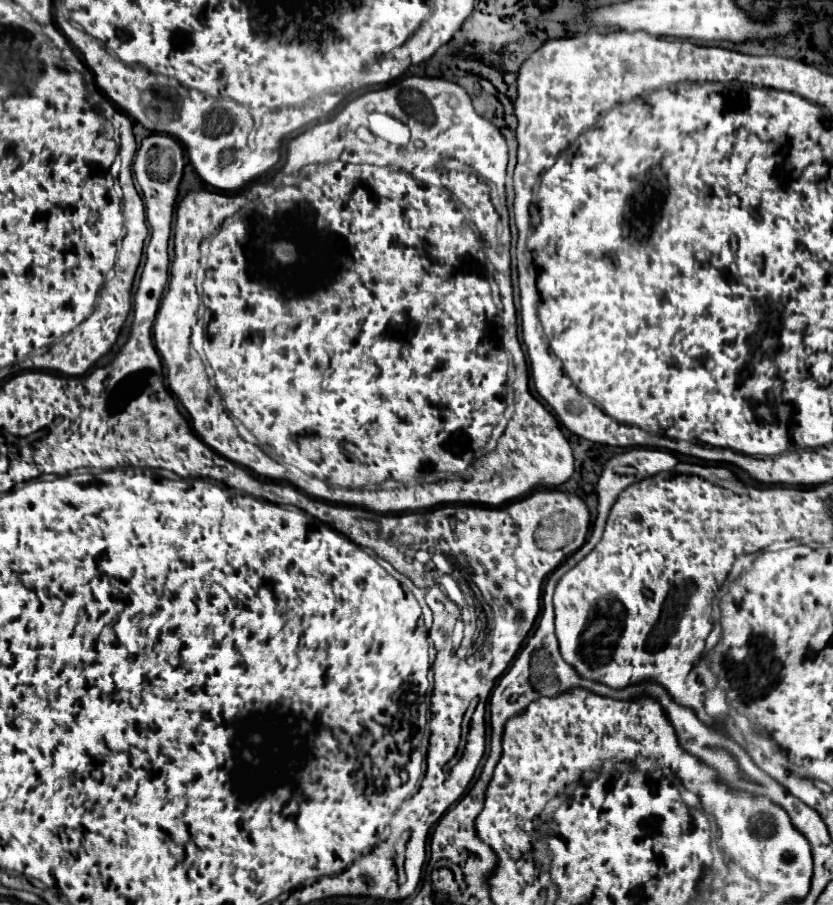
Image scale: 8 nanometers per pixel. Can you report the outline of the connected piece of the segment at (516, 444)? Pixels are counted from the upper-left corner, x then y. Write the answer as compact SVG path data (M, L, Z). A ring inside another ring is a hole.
M411 75L411 76L406 76L406 77L404 77L404 80L398 80L398 82L396 82L396 84L390 84L390 86L384 86L384 88L380 88L380 90L372 90L372 92L366 92L366 94L362 94L362 96L360 96L360 98L356 98L356 100L352 100L352 102L350 102L350 104L346 104L346 106L344 106L344 108L342 108L342 110L340 110L340 112L338 112L338 114L336 114L336 116L334 116L334 118L332 118L332 128L340 128L340 130L338 130L338 132L334 132L334 130L328 130L328 136L336 136L336 134L340 134L340 138L328 138L328 144L332 144L332 146L334 146L334 152L332 152L332 154L334 154L334 156L332 156L332 160L336 160L336 158L338 158L338 159L339 159L339 160L336 160L336 162L332 162L332 164L316 164L316 165L314 165L314 167L313 167L313 166L312 166L312 167L309 167L309 166L306 166L306 167L304 167L304 168L302 168L302 172L300 172L300 174L298 174L298 176L294 176L294 174L286 174L286 173L285 173L285 172L284 172L284 173L282 173L282 172L281 172L281 171L282 171L282 169L281 169L281 170L280 170L280 171L279 171L279 172L277 172L277 173L276 173L276 174L275 174L275 175L274 175L274 176L273 176L273 177L272 177L272 178L271 178L271 179L269 179L269 180L267 180L267 181L269 181L269 182L263 182L263 181L262 181L262 182L261 182L261 181L258 181L258 182L257 182L257 184L258 184L258 185L259 185L259 186L258 186L258 185L254 185L254 186L255 186L255 187L254 187L254 186L253 186L253 187L251 187L251 189L250 189L250 192L251 192L251 194L252 194L252 196L250 196L250 194L248 194L248 196L246 196L246 200L241 200L241 199L242 199L242 198L241 198L241 196L238 196L238 195L235 195L235 196L233 196L233 195L227 195L227 194L222 194L222 192L210 192L210 190L194 190L194 192L190 192L190 194L186 194L186 196L184 196L184 198L182 198L182 202L180 202L180 204L178 204L178 212L176 212L176 226L174 226L174 260L172 260L172 266L170 266L170 284L168 284L168 292L166 292L166 294L164 294L164 298L162 298L162 302L160 302L160 308L158 308L158 314L156 314L156 322L154 322L154 344L156 344L156 350L158 350L158 354L160 354L160 356L162 356L162 360L164 360L164 364L166 364L166 368L168 368L168 386L170 386L170 392L172 392L172 394L174 394L174 396L176 396L176 398L178 398L178 400L180 400L180 402L182 402L182 406L184 406L184 408L186 408L186 410L188 410L188 414L190 414L190 418L192 418L192 428L194 428L194 430L196 430L196 434L198 434L198 436L200 436L200 438L202 438L202 440L204 440L204 442L206 442L206 444L210 444L210 448L214 448L214 450L216 450L216 452L220 452L220 454L222 454L222 456L226 456L226 458L228 458L228 460L232 460L232 462L236 462L236 464L242 464L242 466L246 466L246 468L250 468L250 470L254 470L254 472L256 472L256 474L260 474L260 476L266 476L266 478L272 478L272 480L284 480L284 482L290 482L290 484L294 484L294 486L298 486L298 488L302 488L302 490L304 490L304 492L306 492L306 494L310 494L310 496L314 496L314 498L320 498L320 500L328 500L328 502L336 502L336 504L348 504L348 506L362 506L362 508L368 508L368 510L374 510L374 512L380 512L380 514L398 514L398 512L408 512L408 510L426 510L426 508L434 508L434 506L438 506L438 504L484 504L484 506L490 506L490 508L498 508L498 506L504 506L504 504L506 504L506 502L510 502L510 500L518 500L518 498L524 498L524 496L526 496L526 494L530 494L530 492L528 492L528 490L534 490L534 488L542 488L542 486L546 486L546 488L554 488L554 486L560 486L560 484L564 484L564 482L566 482L566 480L568 480L568 478L570 478L570 476L572 476L572 475L573 475L573 473L574 473L574 456L573 456L573 452L572 452L572 448L570 448L570 443L569 443L569 441L568 441L568 440L567 440L567 439L566 439L566 438L565 438L565 436L564 436L564 434L563 434L563 433L562 433L562 430L561 430L561 428L560 428L560 426L559 426L559 424L558 424L558 420L556 420L556 418L554 418L554 414L552 414L552 412L548 412L548 410L546 410L546 408L544 408L544 406L542 406L542 404L540 404L540 402L538 402L538 400L536 400L536 398L534 398L534 396L532 396L532 394L530 394L530 390L528 390L528 382L529 382L529 376L528 376L528 366L527 366L527 363L526 363L526 358L525 358L525 354L522 354L522 348L521 348L521 345L520 345L520 342L519 342L519 340L518 340L518 337L517 337L517 322L516 322L516 309L515 309L515 305L514 305L514 299L513 299L513 287L512 287L512 281L511 281L511 278L510 278L510 266L511 266L511 257L510 257L510 240L511 240L511 231L510 231L510 225L509 225L509 212L508 212L508 206L507 206L507 195L506 195L506 177L507 177L507 164L508 164L508 159L509 159L509 154L508 154L508 147L507 147L507 143L506 143L506 141L505 141L505 139L504 139L504 136L502 136L502 134L500 134L500 130L498 130L498 128L496 128L496 126L494 126L494 124L492 124L492 122L488 122L488 120L484 120L484 118L482 118L482 116L478 116L478 114L476 114L476 110L474 110L474 106L472 106L472 100L470 100L470 96L468 96L468 94L466 94L466 90L464 90L464 88L462 88L462 86L458 86L458 84L454 84L454 82L448 82L448 80L444 80L444 79L442 79L442 78L437 78L437 77L427 77L427 76L422 76L422 77L420 77L420 76L413 76L413 75ZM372 112L380 112L380 114L388 114L388 116L392 116L392 117L393 117L393 118L394 118L394 120L400 120L400 122L402 122L402 124L406 124L406 126L408 126L408 124L418 124L418 126L420 126L420 124L422 124L422 122L424 122L424 124L432 124L432 126L430 126L430 132L428 132L428 136L426 136L426 146L440 146L440 158L442 158L442 160L446 160L446 162L448 162L448 170L444 170L444 168L442 168L442 164L440 164L440 170L442 170L442 180L440 180L440 172L438 172L438 170L436 170L436 168L434 168L434 160L432 160L432 158L434 158L434 148L410 148L410 142L408 142L408 144L406 144L406 146L394 146L394 144L390 144L390 142L386 142L386 140L382 140L382 138L378 138L378 136L374 136L374 134L372 134L372 132L370 132L370 128L368 128L368 126L370 126L370 120L368 120L368 116L370 116L370 114L372 114ZM346 134L354 134L354 136L356 136L356 140L354 140L354 144L346 144L346 150L344 150L344 152L340 152L340 142L344 142L344 140L346 140L346 142L350 142L350 140L348 140L348 138L346 138ZM211 238L212 238L212 246L210 246L210 258L208 258L208 257L206 257L206 255L205 255L205 254L203 254L203 251L201 251L201 247L209 247L209 242L208 242L208 241L209 241L209 240L210 240L210 239L211 239ZM278 240L286 240L286 242L292 242L292 244L294 244L294 246L296 246L296 250L298 250L298 252L300 252L300 256L302 256L302 264L298 264L298 262L296 262L296 266L294 266L294 268L298 268L298 270L294 270L294 268L286 268L286 266L284 266L284 264L280 264L280 260L278 260L278 252L276 252L276 250L278 250L278 248L274 248L274 244L276 244L276 242L278 242ZM203 293L204 293L204 298L202 298L202 302L204 302L204 306L206 306L206 314L204 314L204 320L202 320L202 324L204 324L204 332L206 332L206 344L204 344L204 352L206 352L206 360L208 360L208 362L210 362L210 366L212 366L212 368L214 368L214 376L216 376L216 388L218 388L218 392L220 392L220 394L218 394L218 392L216 392L216 388L214 388L214 390L212 390L212 388L210 388L210 376L208 376L208 372L206 372L206 368L204 368L204 362L202 362L202 360L200 360L200 356L198 356L198 352L196 352L196 350L194 350L194 348L192 348L192 342L190 342L190 336L192 336L192 328L194 328L194 324L196 324L196 322L198 322L198 304L200 304L200 299L201 299L201 296L203 296ZM508 389L511 389L511 391L514 391L514 397L513 397L513 399L514 399L514 416L512 416L512 418L510 418L510 422L508 422L508 426L506 426L506 430L504 430L504 434L502 434L502 436L500 436L500 440L498 440L498 446L496 446L496 448L494 448L494 450L492 450L492 452L488 452L488 453L486 453L486 454L483 454L483 455L484 455L484 456L481 456L481 455L480 455L480 458L478 458L478 457L479 457L479 456L478 456L478 454L477 454L477 453L478 453L478 451L476 451L476 450L478 450L478 448L482 448L482 446L484 446L484 444L486 444L486 440L488 440L488 436L490 436L490 432L492 432L492 426L494 426L494 420L498 420L498 418L500 418L500 414L502 414L502 410L504 410L504 408L506 408L506 395L507 395L507 391L508 391ZM220 396L222 396L222 400L224 400L224 406L226 406L226 410L228 410L228 412L230 412L230 414L232 414L232 416L236 416L236 418L238 418L238 420L240 420L240 422L242 422L242 424L244 424L244 426L246 426L246 428L248 428L248 430L250 430L250 432L252 432L252 434L254 434L254 436L256 436L256 438L258 438L258 444L260 444L260 446L262 446L262 448L260 448L260 446L252 446L252 444L248 444L248 442L246 442L246 440L244 440L244 438L242 438L242 436L240 436L240 434L238 434L238 430L236 430L236 426L234 426L234 422L232 422L232 420L228 420L228 412L226 412L226 410L224 410L224 406L222 406L222 404L220 404L220 406L218 406L218 400L220 400ZM466 468L468 468L468 474L467 474L467 475L466 475L466 477L464 477L464 478L458 478L458 480L438 480L438 482L424 482L424 480L428 480L428 478L436 478L436 476L440 476L440 474L446 474L446 472L454 472L454 474L462 474L462 472L464 472L464 470L466 470ZM322 480L328 480L328 484L332 484L332 486L340 486L340 488L330 488L330 486L328 486L328 488L326 488L326 486L324 486L324 482L322 482ZM384 480L396 480L396 482L402 482L402 484L400 484L400 488L394 488L394 490L368 490L368 488L360 488L360 486L376 486L376 484L380 484L380 482L384 482Z

